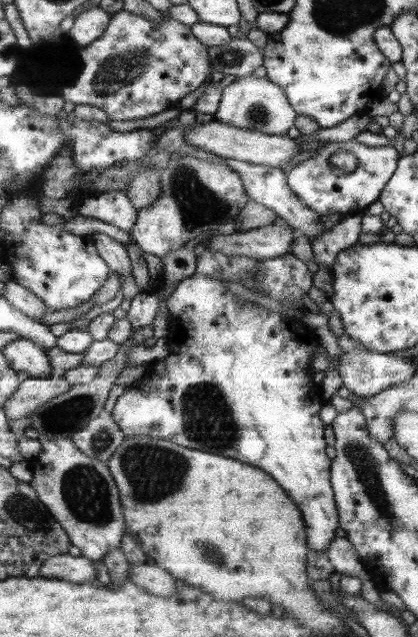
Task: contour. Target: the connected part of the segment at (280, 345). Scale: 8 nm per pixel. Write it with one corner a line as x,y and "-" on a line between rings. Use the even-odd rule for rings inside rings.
204,249
202,250
202,254
200,257
197,258
197,268
194,274
186,279
183,279
174,290
174,293
167,298
167,307
170,311
170,328
169,328
169,340
168,340
168,355
165,358
157,359
155,363
153,363
153,367
155,369
155,373
153,376
148,377
148,379
142,379
138,385
131,384
127,391
117,397
115,401
114,408
111,412
112,419
118,424
118,427
122,430
125,436
137,436
143,435
148,436
151,438
158,438
158,439
167,439
172,440
172,443
180,443
180,445
184,445
184,447
190,447
190,445
196,445
196,449
200,449
200,451
212,451
214,455
228,455
230,459
240,459
240,455
244,457
244,459
248,459
248,461
244,461
244,463
252,463
254,467
260,467
262,471
268,471
268,475
272,475
272,479
276,479
276,483
280,483
280,487
284,487
284,491
290,491
288,495
292,495
292,501
296,503
296,507
300,507
300,511
304,511
304,519
308,519
308,548
312,552
324,552
327,554
328,548
330,548
330,544
334,542
334,537
336,537
336,529
338,529
338,523
340,523
339,519
339,511
337,510
337,503
335,499
335,492
333,487
330,487
330,461
328,457
326,457
326,441
324,440
324,423
320,421
320,417
318,417
318,411
320,411
320,407
322,407
322,402
326,400
322,397
322,388
320,386
320,381
316,378
316,371
312,367
312,359
316,353
319,352
320,355
327,356
325,351
323,350
322,346
318,342
318,337
313,334
312,330
310,330
302,321
296,319
295,317
290,317
289,315
283,316
280,312
272,312
261,306
260,304
246,301
238,296
232,294
228,288
224,287
224,281
232,281
232,283
242,283
245,285
249,290
260,292
263,295
263,291
259,291
257,287
255,287
255,271
257,267
255,265
259,262
258,259
252,259
251,257
238,257
237,255
224,255
219,251
214,251
213,249

